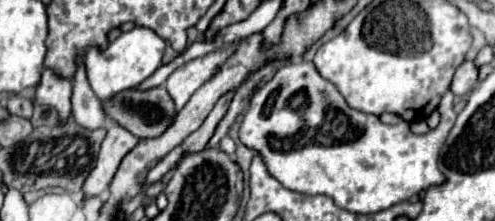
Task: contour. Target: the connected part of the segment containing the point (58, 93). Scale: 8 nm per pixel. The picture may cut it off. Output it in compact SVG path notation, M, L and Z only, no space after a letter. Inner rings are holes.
M46 68L40 84L36 86L36 102L54 108L58 112L60 124L64 124L70 118L72 112L70 96L72 96L72 82L62 80L54 70Z

